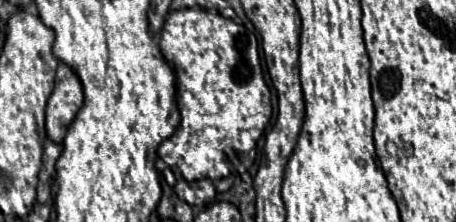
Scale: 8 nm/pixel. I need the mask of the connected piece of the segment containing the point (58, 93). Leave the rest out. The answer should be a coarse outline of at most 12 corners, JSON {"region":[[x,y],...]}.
{"region":[[70,66],[56,70],[46,104],[46,134],[62,142],[66,122],[82,106]]}

